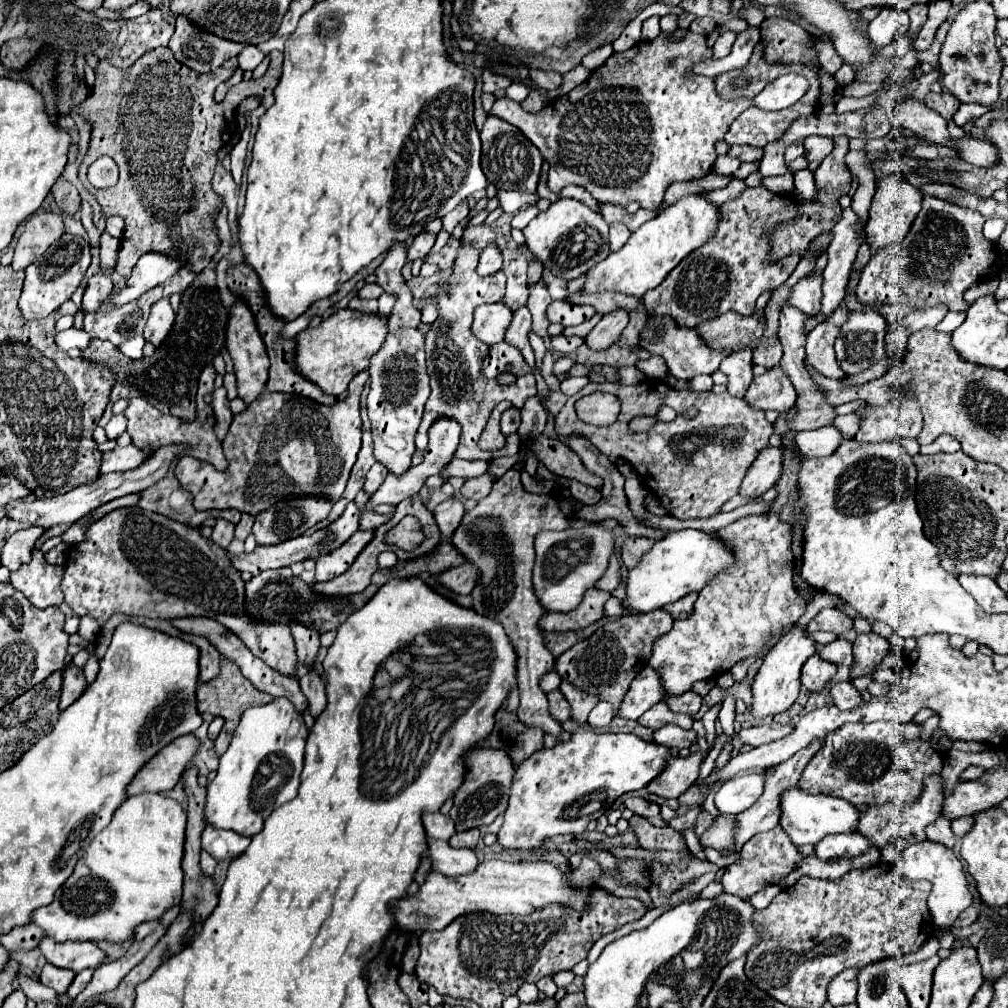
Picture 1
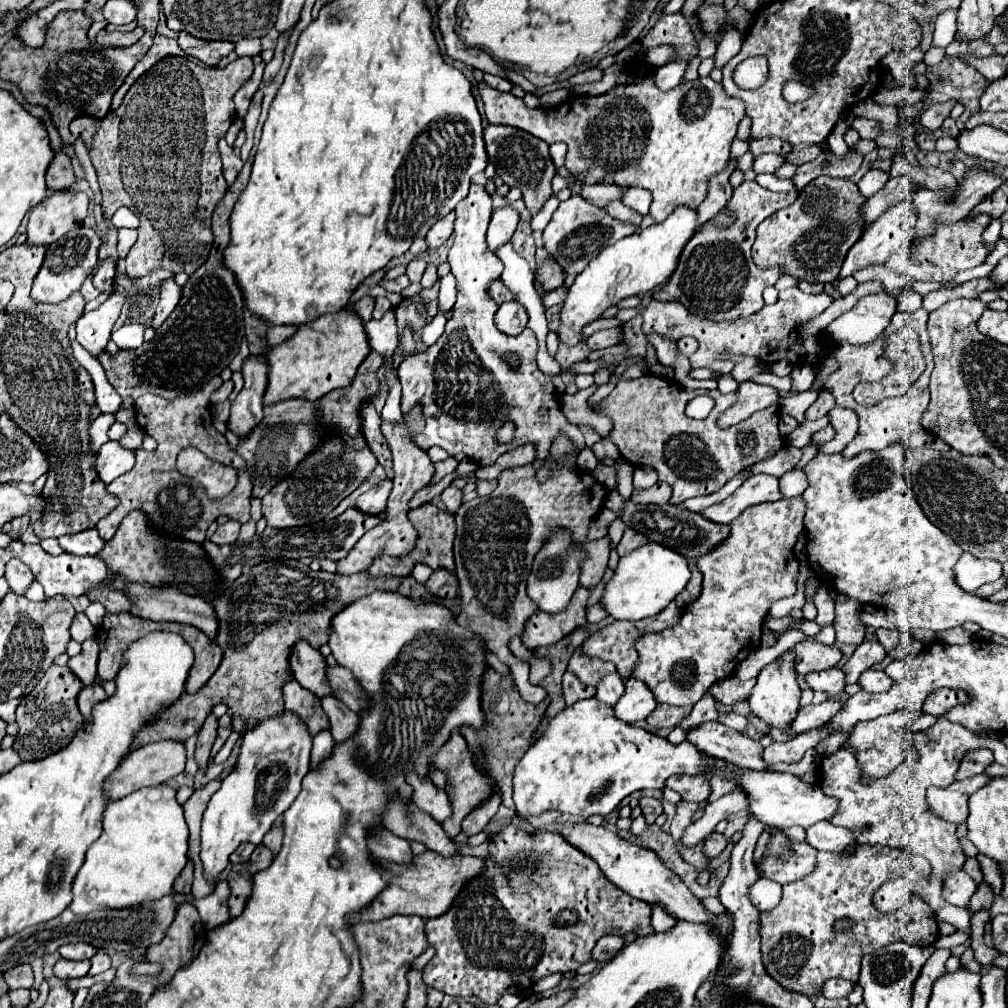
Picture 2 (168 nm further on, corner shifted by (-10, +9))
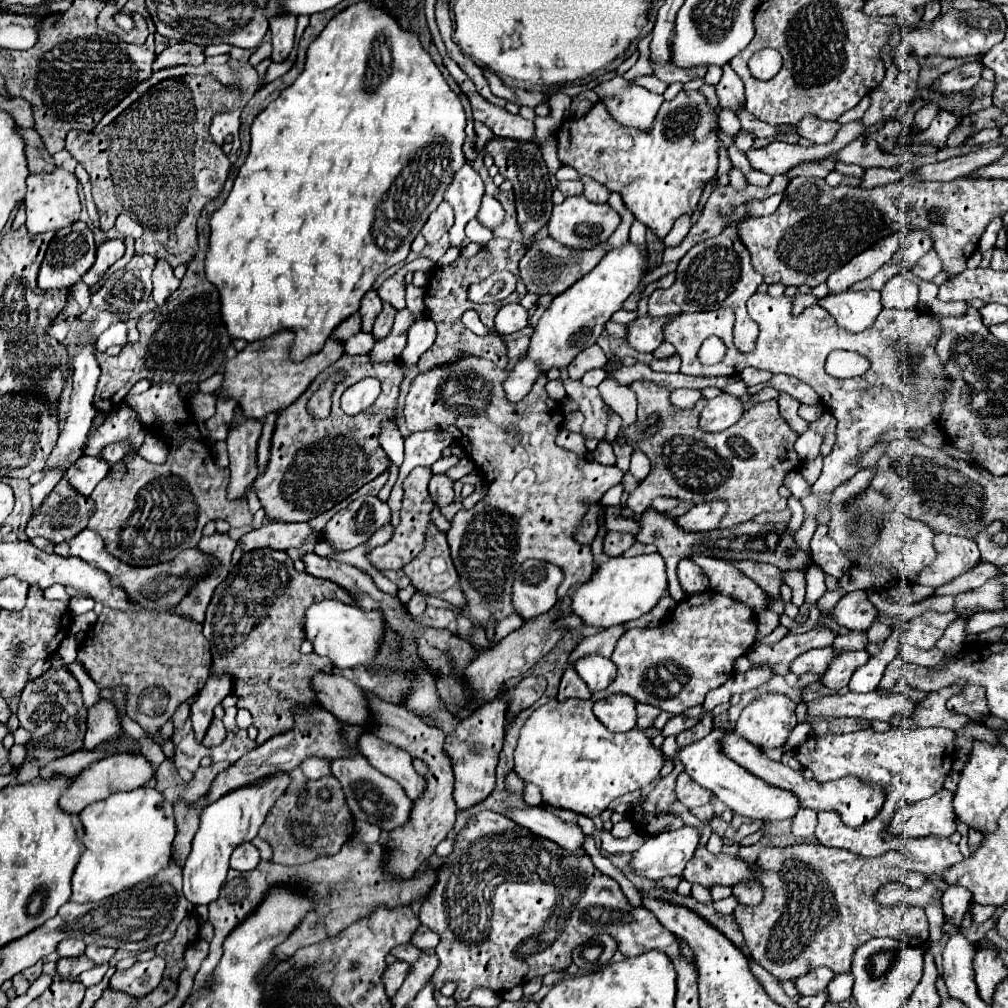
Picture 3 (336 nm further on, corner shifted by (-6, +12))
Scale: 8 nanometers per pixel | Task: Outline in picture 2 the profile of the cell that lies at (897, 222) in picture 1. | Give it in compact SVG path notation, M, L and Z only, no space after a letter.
M903 201L903 203L887 209L887 213L883 213L869 229L865 229L863 237L847 253L847 259L845 259L843 269L839 273L841 279L853 275L855 271L859 271L863 267L883 265L889 255L893 255L901 245L907 245L911 241L911 225L915 225L915 211L911 209L911 205L913 205L911 201Z

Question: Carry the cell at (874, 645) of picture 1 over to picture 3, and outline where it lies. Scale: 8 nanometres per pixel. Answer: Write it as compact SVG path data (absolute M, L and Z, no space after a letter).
M851 650L841 656L835 656L835 660L831 662L831 666L827 668L827 672L823 676L823 684L831 690L845 688L849 684L851 674L855 672L855 668L865 666L867 662L869 662L867 650Z

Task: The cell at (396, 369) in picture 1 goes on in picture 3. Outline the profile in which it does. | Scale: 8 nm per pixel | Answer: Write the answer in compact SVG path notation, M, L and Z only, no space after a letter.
M417 466L411 470L411 474L403 480L403 486L405 486L405 498L403 498L403 508L401 508L401 522L395 526L393 530L393 536L387 544L383 546L377 546L373 548L369 554L367 554L367 560L371 562L373 568L377 570L399 570L403 568L407 562L411 562L411 558L415 558L421 550L423 550L423 542L425 542L425 530L427 530L427 522L429 522L429 512L433 508L433 502L431 502L431 496L429 496L429 490L427 490L427 484L431 480L433 472L431 468L425 468L425 466Z

